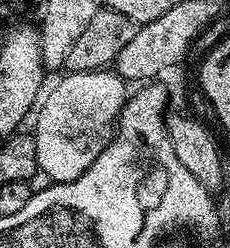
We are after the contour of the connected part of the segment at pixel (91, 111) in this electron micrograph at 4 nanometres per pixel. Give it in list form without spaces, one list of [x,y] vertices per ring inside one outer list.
[[[112,70],[68,72],[43,97],[36,116],[36,149],[40,170],[54,182],[78,179],[102,154],[114,135],[112,92],[126,88],[126,82]]]

